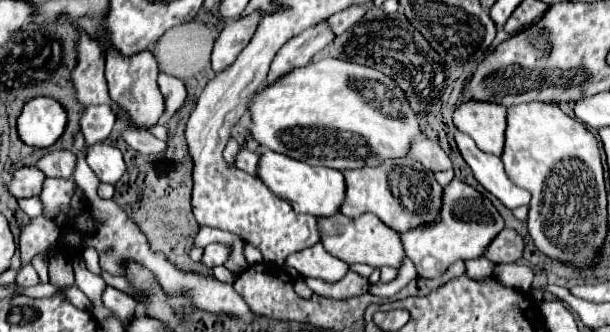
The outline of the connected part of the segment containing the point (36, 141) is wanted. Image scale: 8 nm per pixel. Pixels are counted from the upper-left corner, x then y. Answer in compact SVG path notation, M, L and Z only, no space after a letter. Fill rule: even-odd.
M35 97L17 119L19 137L33 147L51 147L67 127L67 111L51 97Z

